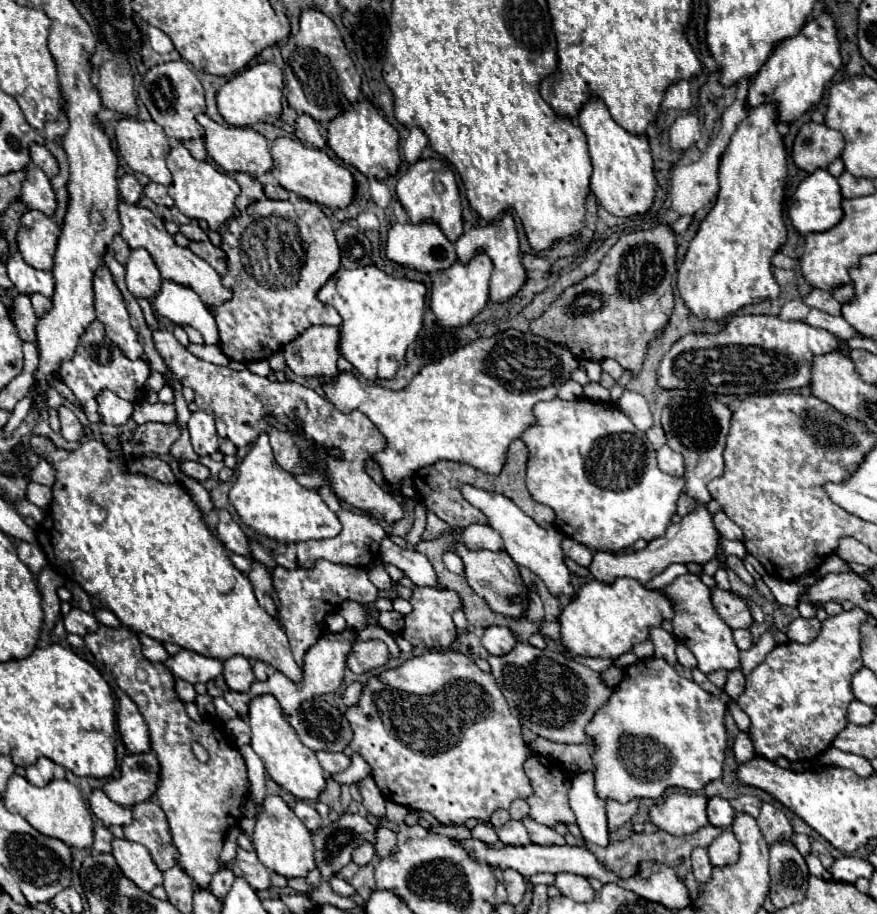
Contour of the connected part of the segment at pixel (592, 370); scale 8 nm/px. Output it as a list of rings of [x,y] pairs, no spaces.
[[[583,360],[581,362],[581,366],[585,368],[585,372],[587,372],[587,376],[593,380],[593,382],[599,382],[601,380],[601,364],[599,362],[593,362],[593,360]]]

